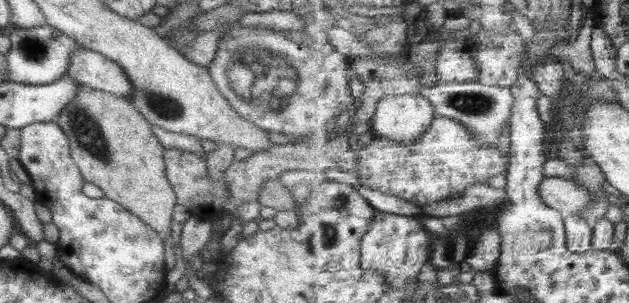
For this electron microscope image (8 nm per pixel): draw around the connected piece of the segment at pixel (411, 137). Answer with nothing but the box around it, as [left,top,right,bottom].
[371,93,436,144]

